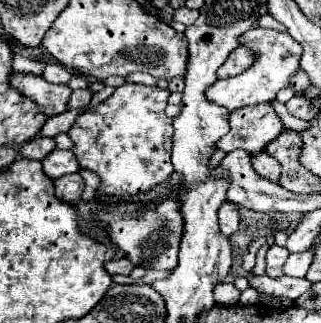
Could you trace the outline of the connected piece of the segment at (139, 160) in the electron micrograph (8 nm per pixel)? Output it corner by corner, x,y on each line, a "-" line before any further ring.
124,83
106,101
90,107
76,119
68,135
74,141
72,151
76,153
80,167
100,177
100,185
94,197
96,201
100,197
124,197
124,195
136,195
136,193
150,191
152,187
164,183
172,175
172,161
170,161
172,119
164,113
168,105
168,95
170,95
168,89

